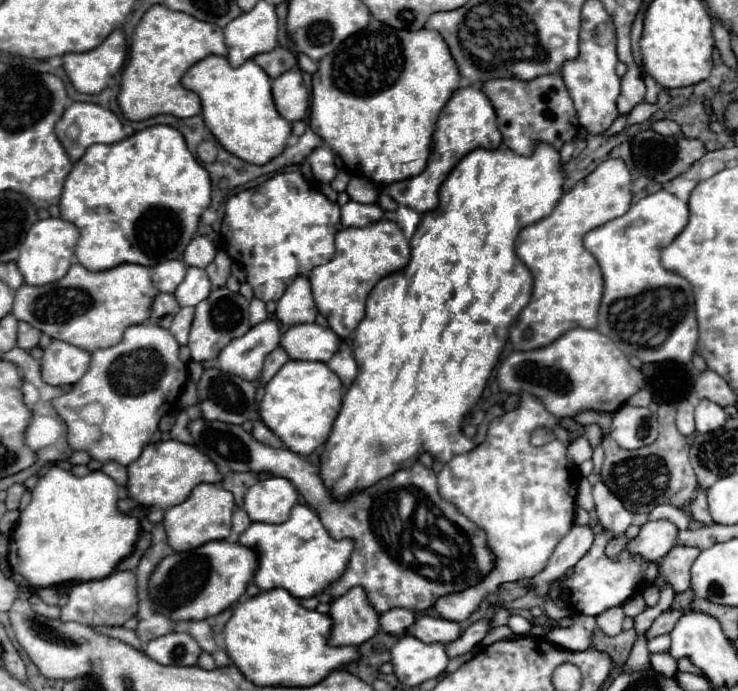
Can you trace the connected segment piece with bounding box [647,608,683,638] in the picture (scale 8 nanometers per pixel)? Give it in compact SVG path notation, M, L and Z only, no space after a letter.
M681 608L681 610L667 610L667 612L663 612L663 614L653 622L653 626L649 628L647 638L655 638L655 636L661 636L661 634L669 634L669 632L673 630L673 626L677 624L679 616L683 616L683 608Z

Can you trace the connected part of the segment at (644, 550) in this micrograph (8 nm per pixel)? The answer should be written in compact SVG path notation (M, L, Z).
M667 520L645 522L637 538L627 544L627 550L647 562L659 562L673 548L675 536L677 528Z

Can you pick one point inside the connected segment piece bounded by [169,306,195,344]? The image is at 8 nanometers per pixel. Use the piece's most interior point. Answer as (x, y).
(182, 322)

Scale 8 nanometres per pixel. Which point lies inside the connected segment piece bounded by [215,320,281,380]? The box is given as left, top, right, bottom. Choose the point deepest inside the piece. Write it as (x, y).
(244, 356)

